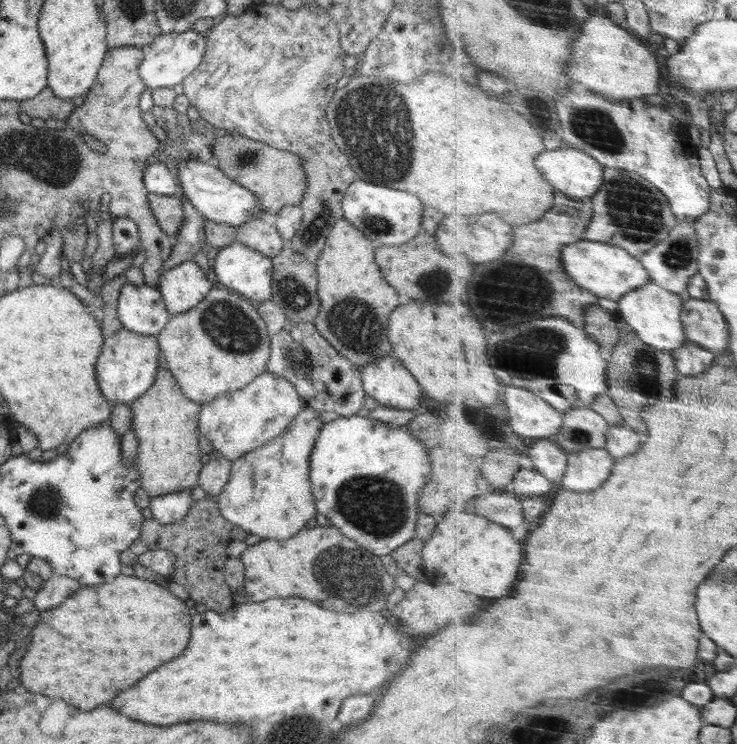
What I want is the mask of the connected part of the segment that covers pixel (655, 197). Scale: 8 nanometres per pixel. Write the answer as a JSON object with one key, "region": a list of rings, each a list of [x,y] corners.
{"region":[[[605,167],[605,185],[598,194],[590,198],[590,202],[594,207],[595,215],[592,224],[586,231],[585,239],[624,247],[630,251],[630,254],[637,255],[639,258],[649,250],[661,245],[682,222],[674,212],[668,195],[645,176],[630,170]]]}

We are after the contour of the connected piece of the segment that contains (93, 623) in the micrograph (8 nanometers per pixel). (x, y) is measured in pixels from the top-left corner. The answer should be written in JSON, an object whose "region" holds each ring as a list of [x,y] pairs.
{"region":[[[120,573],[110,582],[81,586],[66,602],[54,606],[54,610],[40,612],[28,650],[20,660],[22,686],[48,698],[62,698],[80,710],[92,710],[112,700],[120,690],[138,682],[160,664],[170,662],[172,656],[180,656],[190,638],[190,620],[184,600],[136,576]]]}

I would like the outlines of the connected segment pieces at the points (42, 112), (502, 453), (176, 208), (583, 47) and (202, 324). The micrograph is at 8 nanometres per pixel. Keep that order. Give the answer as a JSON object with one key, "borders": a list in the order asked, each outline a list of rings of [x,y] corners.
{"borders":[[[[43,88],[35,98],[19,102],[19,111],[26,113],[31,118],[42,118],[42,120],[66,120],[76,109],[73,100],[60,99],[52,92],[51,88]]],[[[498,450],[482,460],[481,470],[485,480],[488,478],[488,482],[498,486],[498,490],[505,490],[516,475],[529,465],[528,462],[518,450]]],[[[149,193],[147,197],[158,226],[166,234],[176,234],[185,213],[179,197],[154,193]]],[[[592,15],[585,22],[585,29],[578,41],[573,42],[573,56],[569,58],[569,77],[575,80],[579,88],[592,90],[595,93],[603,94],[607,98],[618,101],[646,98],[652,94],[658,94],[660,84],[664,80],[660,60],[652,56],[648,46],[640,40],[640,36],[630,34],[627,28],[618,26],[614,20],[601,15]]],[[[212,288],[194,307],[185,313],[171,315],[166,326],[157,334],[161,354],[166,358],[168,370],[177,380],[186,398],[201,405],[219,394],[241,389],[266,370],[270,358],[270,339],[266,323],[255,303],[224,288]]]]}

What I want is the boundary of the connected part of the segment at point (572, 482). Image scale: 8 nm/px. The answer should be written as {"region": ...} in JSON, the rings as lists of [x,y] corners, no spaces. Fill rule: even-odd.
{"region":[[[606,447],[570,453],[568,472],[560,488],[576,492],[592,492],[602,488],[616,466],[615,456]]]}

